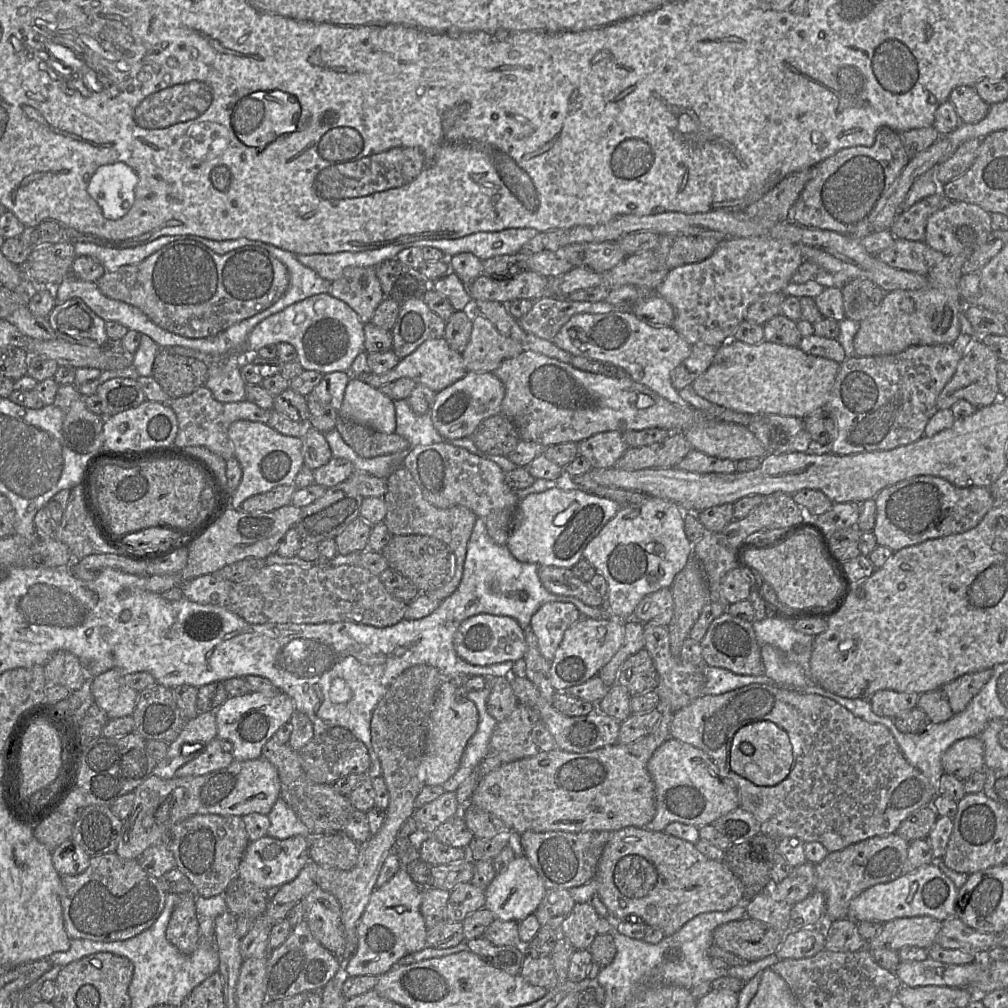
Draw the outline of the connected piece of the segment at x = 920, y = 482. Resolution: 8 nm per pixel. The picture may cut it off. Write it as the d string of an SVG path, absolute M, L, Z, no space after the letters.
M920 475L902 480L882 489L874 499L877 511L872 532L878 545L889 547L894 552L929 539L966 532L976 527L996 505L996 500L985 486L957 487L944 478L934 475Z

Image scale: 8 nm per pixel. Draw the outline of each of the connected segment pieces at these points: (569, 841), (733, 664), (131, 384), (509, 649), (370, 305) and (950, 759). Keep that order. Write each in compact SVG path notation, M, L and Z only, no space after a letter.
M610 831L533 832L520 834L524 856L537 871L546 889L571 889L595 879L598 863L605 845L611 839Z
M723 613L712 621L700 641L703 665L728 669L739 675L762 676L765 666L762 661L761 647L758 644L751 622Z
M111 378L99 385L96 394L103 404L103 417L135 408L146 400L138 382L131 378Z
M481 613L467 618L460 624L455 633L454 647L463 660L473 665L485 666L524 659L527 642L524 629L516 619Z
M374 267L346 268L343 274L331 283L329 294L349 305L364 324L371 322L375 310L385 298Z
M968 737L955 742L944 754L944 772L965 781L974 773L985 769L985 746L978 737Z

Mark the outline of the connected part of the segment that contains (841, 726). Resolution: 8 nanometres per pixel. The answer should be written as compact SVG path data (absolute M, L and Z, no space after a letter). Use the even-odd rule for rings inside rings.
M754 683L720 695L703 695L674 713L673 720L670 724L670 737L690 744L707 753L719 768L720 773L732 780L736 785L740 799L740 807L752 813L761 824L761 833L776 842L785 837L799 838L804 842L820 842L828 852L840 851L849 845L874 836L896 833L900 824L912 812L927 805L932 806L934 798L938 795L927 777L906 760L893 734L886 726L879 723L869 723L855 716L834 700L818 694L805 694L791 688ZM758 721L771 721L785 730L792 745L794 757L792 769L789 775L775 786L755 785L748 779L736 774L730 767L730 750L734 735L742 727Z

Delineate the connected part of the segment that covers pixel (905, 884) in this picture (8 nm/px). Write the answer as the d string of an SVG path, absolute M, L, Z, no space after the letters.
M934 861L917 870L901 875L888 883L874 885L853 899L849 906L849 917L855 922L889 922L897 918L931 916L941 922L955 917L955 901L958 888L942 872Z

